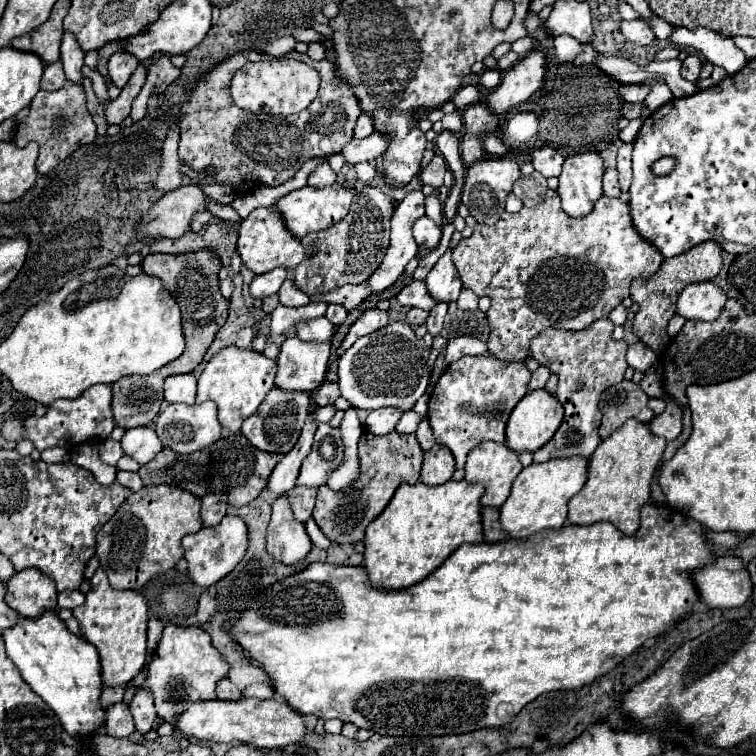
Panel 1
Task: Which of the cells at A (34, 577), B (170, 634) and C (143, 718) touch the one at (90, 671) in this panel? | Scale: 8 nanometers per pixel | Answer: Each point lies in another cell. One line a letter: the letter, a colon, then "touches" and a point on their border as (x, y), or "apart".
A: touches (39, 613)
B: apart
C: apart

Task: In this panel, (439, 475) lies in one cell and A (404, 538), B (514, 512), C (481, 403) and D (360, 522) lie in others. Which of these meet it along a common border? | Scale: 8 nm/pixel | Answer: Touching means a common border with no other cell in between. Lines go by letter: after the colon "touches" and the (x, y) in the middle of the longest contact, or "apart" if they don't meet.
A: touches (434, 485)
B: apart
C: touches (449, 450)
D: touches (421, 466)

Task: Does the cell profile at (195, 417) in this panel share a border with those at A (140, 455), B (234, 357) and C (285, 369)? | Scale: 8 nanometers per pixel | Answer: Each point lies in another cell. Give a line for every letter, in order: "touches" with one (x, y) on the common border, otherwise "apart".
A: touches (158, 438)
B: touches (216, 409)
C: apart

